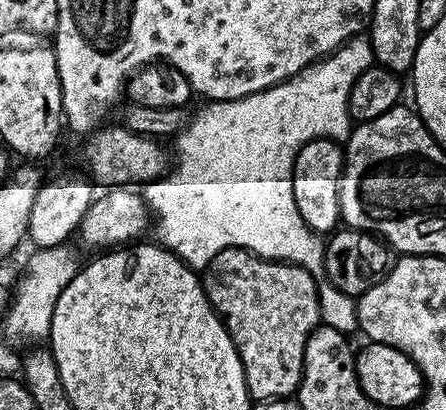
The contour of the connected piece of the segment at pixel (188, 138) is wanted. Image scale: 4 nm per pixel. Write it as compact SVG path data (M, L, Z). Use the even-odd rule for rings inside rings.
M359 33L354 38L346 40L337 51L316 60L315 63L310 63L299 75L293 75L292 78L284 80L283 83L277 83L268 89L245 95L239 99L210 101L205 104L207 107L200 108L196 113L194 111L189 116L189 122L173 140L175 142L174 151L172 147L173 166L167 170L162 178L154 179L151 183L145 184L140 191L152 216L152 235L153 231L155 235L153 238L191 269L206 268L212 261L212 257L216 257L216 253L223 251L225 247L242 247L246 251L251 251L254 255L261 255L263 259L295 263L300 269L309 273L315 281L325 280L324 257L326 256L326 245L323 236L319 232L313 231L304 221L304 217L300 217L300 209L296 209L296 197L292 189L294 162L298 156L298 151L304 145L308 145L308 141L316 141L317 139L345 141L350 138L352 120L348 113L348 93L352 93L352 85L356 81L356 77L360 77L360 73L364 73L364 69L373 66L375 66L375 62L370 40L365 34Z

